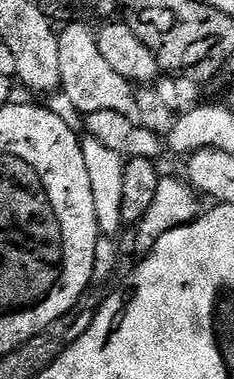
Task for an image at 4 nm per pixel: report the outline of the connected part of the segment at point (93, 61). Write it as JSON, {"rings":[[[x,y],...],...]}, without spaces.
{"rings":[[[69,23],[60,30],[59,75],[61,76],[60,92],[65,92],[67,99],[65,101],[75,108],[78,114],[86,115],[97,111],[115,111],[128,115],[136,114],[137,94],[134,86],[125,81],[123,75],[115,75],[115,71],[109,66],[107,59],[103,59],[103,55],[99,55],[99,47],[97,46],[94,30],[89,30],[85,23]]]}

